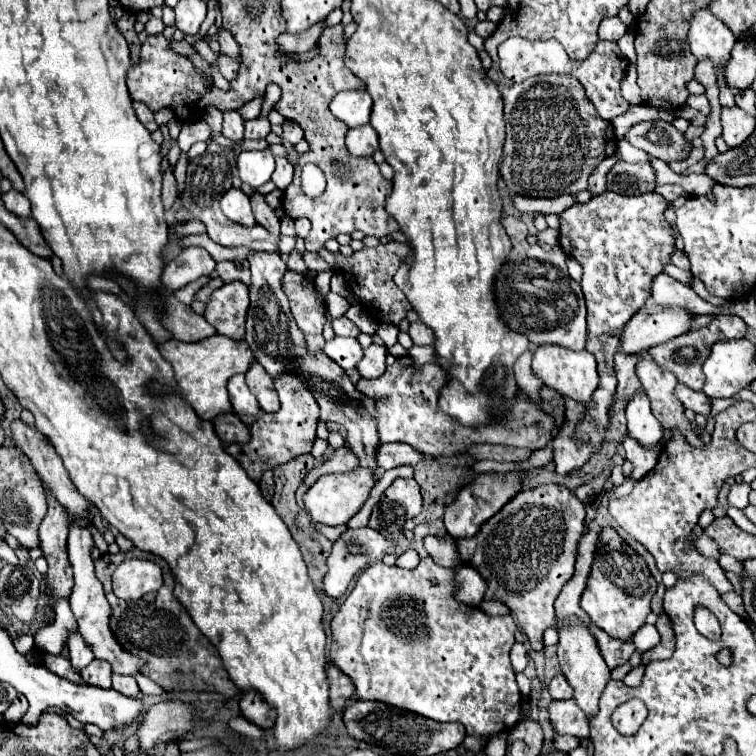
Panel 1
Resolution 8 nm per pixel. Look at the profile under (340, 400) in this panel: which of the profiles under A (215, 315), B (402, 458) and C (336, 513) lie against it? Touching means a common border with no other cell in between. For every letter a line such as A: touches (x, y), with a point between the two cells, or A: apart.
A: touches (247, 313)
B: touches (373, 456)
C: touches (368, 467)

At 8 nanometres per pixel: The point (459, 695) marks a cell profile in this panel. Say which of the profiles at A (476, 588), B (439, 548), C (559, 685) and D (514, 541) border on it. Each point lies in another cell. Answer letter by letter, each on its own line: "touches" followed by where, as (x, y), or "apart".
A: touches (457, 590)
B: touches (438, 564)
C: apart
D: touches (515, 620)

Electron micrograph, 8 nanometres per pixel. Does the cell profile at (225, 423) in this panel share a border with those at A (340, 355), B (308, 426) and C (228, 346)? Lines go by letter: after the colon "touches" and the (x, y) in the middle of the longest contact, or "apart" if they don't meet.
A: apart
B: touches (244, 442)
C: touches (222, 413)

